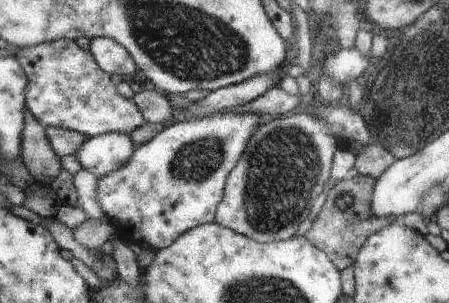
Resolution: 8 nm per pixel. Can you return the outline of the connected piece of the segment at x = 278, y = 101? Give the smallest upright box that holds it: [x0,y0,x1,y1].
[208,85,306,121]

